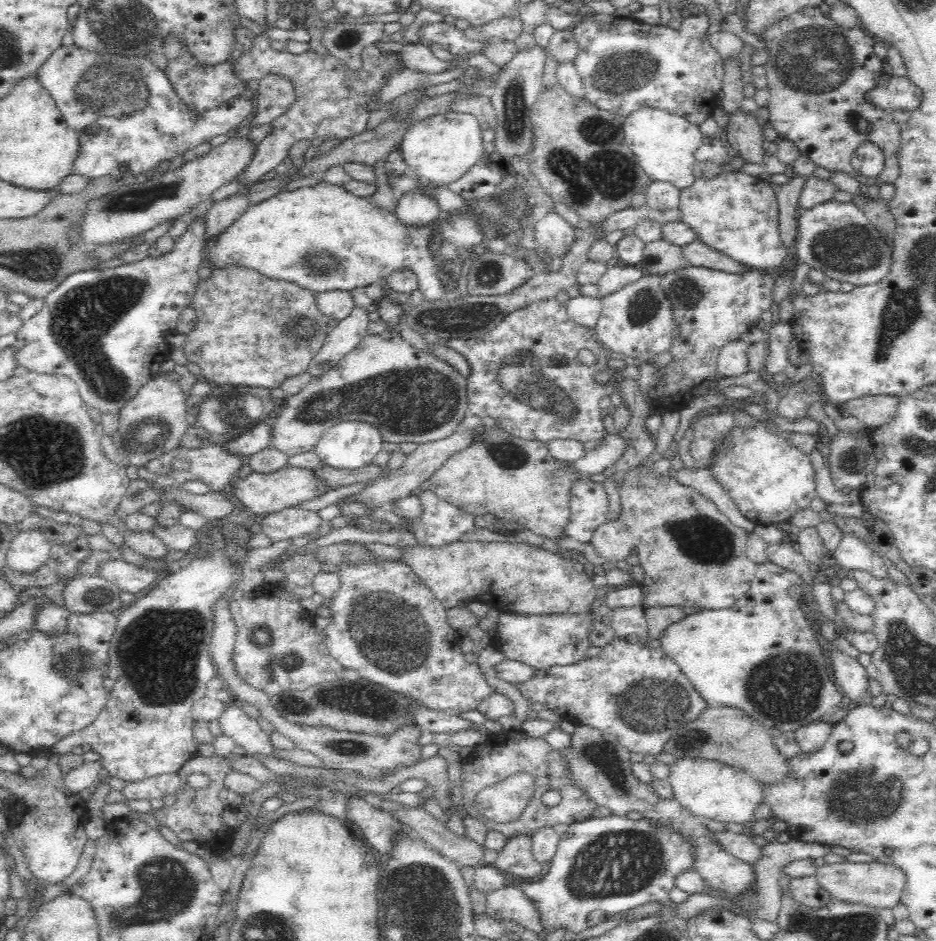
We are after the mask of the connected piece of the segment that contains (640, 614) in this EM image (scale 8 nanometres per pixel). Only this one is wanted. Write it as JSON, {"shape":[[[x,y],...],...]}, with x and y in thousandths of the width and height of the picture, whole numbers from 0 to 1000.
{"shape":[[[686,642],[652,646],[650,652],[653,656],[652,663],[657,675],[669,677],[678,674],[688,685],[689,681],[692,681],[691,659],[688,648],[689,645]]]}

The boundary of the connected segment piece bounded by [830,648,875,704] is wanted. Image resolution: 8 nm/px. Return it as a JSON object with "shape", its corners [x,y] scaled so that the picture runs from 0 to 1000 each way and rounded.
{"shape":[[[892,689],[887,701],[891,709],[891,725],[899,729],[904,745],[925,748],[934,744],[931,721],[925,709],[921,708],[917,700],[907,698]]]}

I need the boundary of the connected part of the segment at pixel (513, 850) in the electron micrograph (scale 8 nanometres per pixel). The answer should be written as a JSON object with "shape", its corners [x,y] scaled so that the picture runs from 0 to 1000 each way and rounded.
{"shape":[[[550,889],[545,892],[543,900],[532,908],[530,925],[536,930],[556,933],[559,939],[568,938],[568,934],[578,933],[579,920],[571,915],[567,905],[567,892]]]}

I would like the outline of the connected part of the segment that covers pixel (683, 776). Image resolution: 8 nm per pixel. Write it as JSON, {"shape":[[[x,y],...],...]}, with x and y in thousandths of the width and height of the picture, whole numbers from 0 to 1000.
{"shape":[[[731,804],[721,806],[715,812],[715,820],[713,825],[714,833],[719,837],[719,847],[731,859],[734,859],[740,866],[755,870],[763,870],[774,874],[786,874],[792,876],[800,876],[806,871],[804,862],[810,854],[815,852],[815,844],[813,841],[813,831],[806,828],[802,823],[780,814],[774,810],[764,809],[763,807],[753,807],[748,804]]]}

